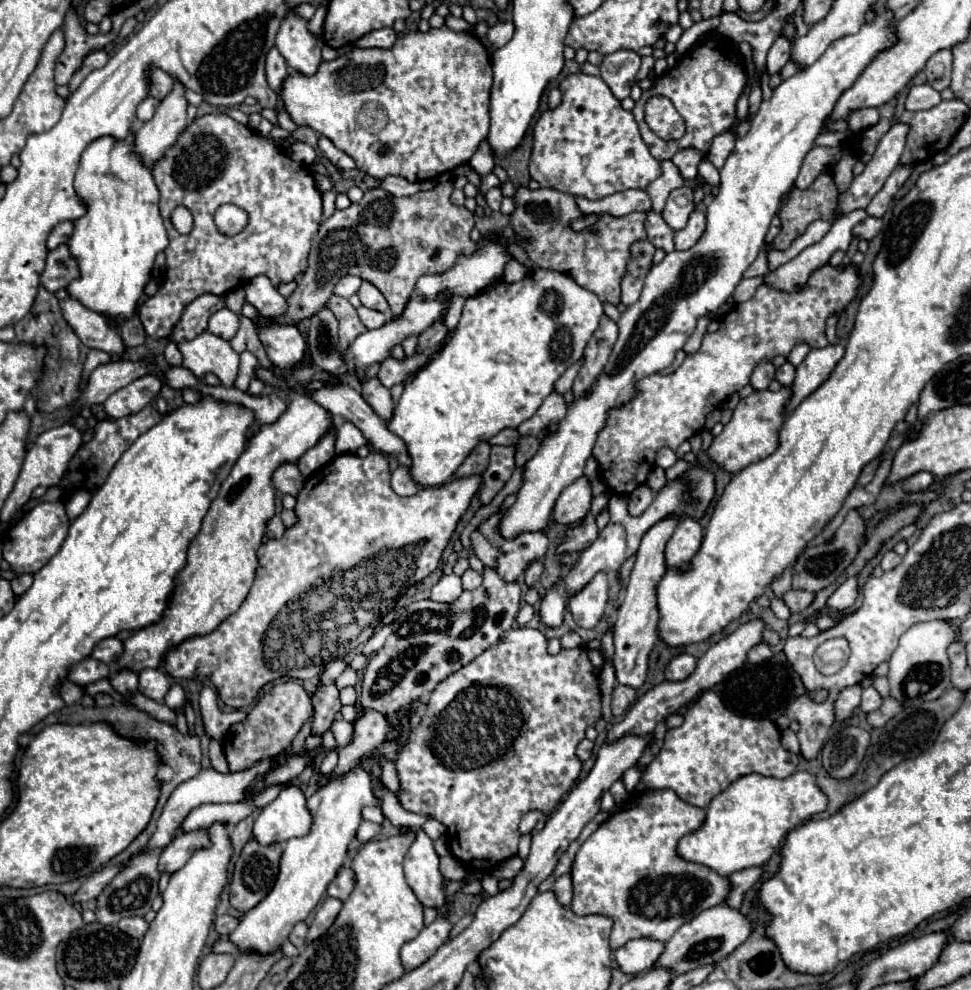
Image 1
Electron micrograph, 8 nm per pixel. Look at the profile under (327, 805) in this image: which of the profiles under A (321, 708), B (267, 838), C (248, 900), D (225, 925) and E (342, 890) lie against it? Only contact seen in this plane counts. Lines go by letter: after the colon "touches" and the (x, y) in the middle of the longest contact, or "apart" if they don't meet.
A: apart
B: touches (310, 825)
C: touches (273, 884)
D: touches (235, 928)
E: touches (333, 878)

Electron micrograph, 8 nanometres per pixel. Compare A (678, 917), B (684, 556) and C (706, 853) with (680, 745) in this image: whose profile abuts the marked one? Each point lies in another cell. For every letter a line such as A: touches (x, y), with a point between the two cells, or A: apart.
A: touches (675, 793)
B: apart
C: touches (751, 773)

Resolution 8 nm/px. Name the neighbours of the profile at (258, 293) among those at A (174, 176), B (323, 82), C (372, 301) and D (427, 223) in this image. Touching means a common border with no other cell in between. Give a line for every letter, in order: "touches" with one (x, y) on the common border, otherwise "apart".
A: touches (263, 275)
B: apart
C: apart
D: touches (285, 312)

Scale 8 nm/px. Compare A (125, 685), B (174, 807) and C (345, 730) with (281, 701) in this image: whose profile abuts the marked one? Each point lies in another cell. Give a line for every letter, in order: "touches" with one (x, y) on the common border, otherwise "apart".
A: apart
B: touches (252, 765)
C: apart

